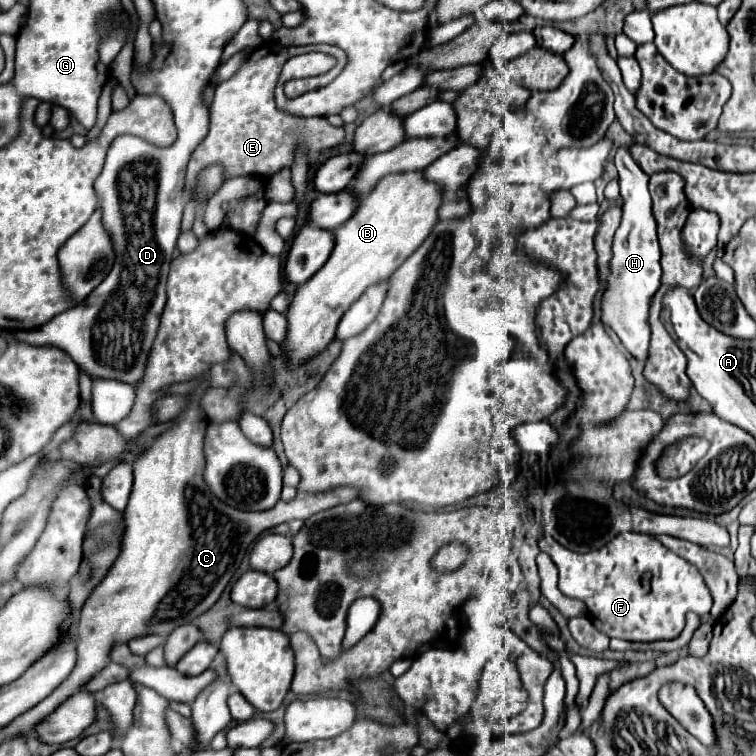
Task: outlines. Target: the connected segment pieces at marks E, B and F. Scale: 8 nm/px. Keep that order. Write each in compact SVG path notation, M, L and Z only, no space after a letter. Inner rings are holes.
M265 42L261 48L257 48L249 56L249 60L239 68L239 72L233 78L229 78L227 82L223 82L215 88L215 98L211 104L209 134L195 148L195 152L189 160L189 166L187 166L187 176L185 176L187 196L195 194L195 184L197 184L199 172L211 164L223 166L225 180L231 180L237 176L249 176L249 174L269 178L269 176L277 174L279 170L293 166L297 146L305 148L309 166L313 166L325 148L333 148L343 142L345 130L331 126L327 122L327 118L297 118L297 116L289 116L289 114L277 110L277 106L275 106L273 90L275 90L283 64L289 58L293 58L297 54L305 54L305 52L325 52L325 54L331 54L337 58L337 66L333 70L329 70L327 74L319 76L319 78L323 78L323 84L329 84L347 64L347 54L343 50L339 50L337 46L327 46L327 44L281 46L279 42L269 46L269 42Z
M423 172L387 174L379 180L373 192L369 192L367 198L359 202L357 212L339 230L335 230L335 248L327 264L307 284L299 286L295 292L295 298L285 314L289 322L287 340L281 346L283 354L287 354L289 358L287 362L289 366L297 366L299 362L305 362L307 358L311 358L311 354L319 354L319 350L323 350L335 338L335 330L341 316L363 294L363 290L367 290L367 286L375 282L387 280L409 258L409 254L413 254L421 246L421 242L431 234L433 226L439 220L437 210L441 204L443 204L443 188L437 182L427 180Z
M617 534L609 544L589 554L571 552L551 536L541 536L539 548L551 556L559 570L559 590L565 596L583 600L589 618L609 638L639 642L677 638L685 626L687 612L703 616L713 606L699 570L649 534ZM645 570L653 574L649 590L639 582Z

